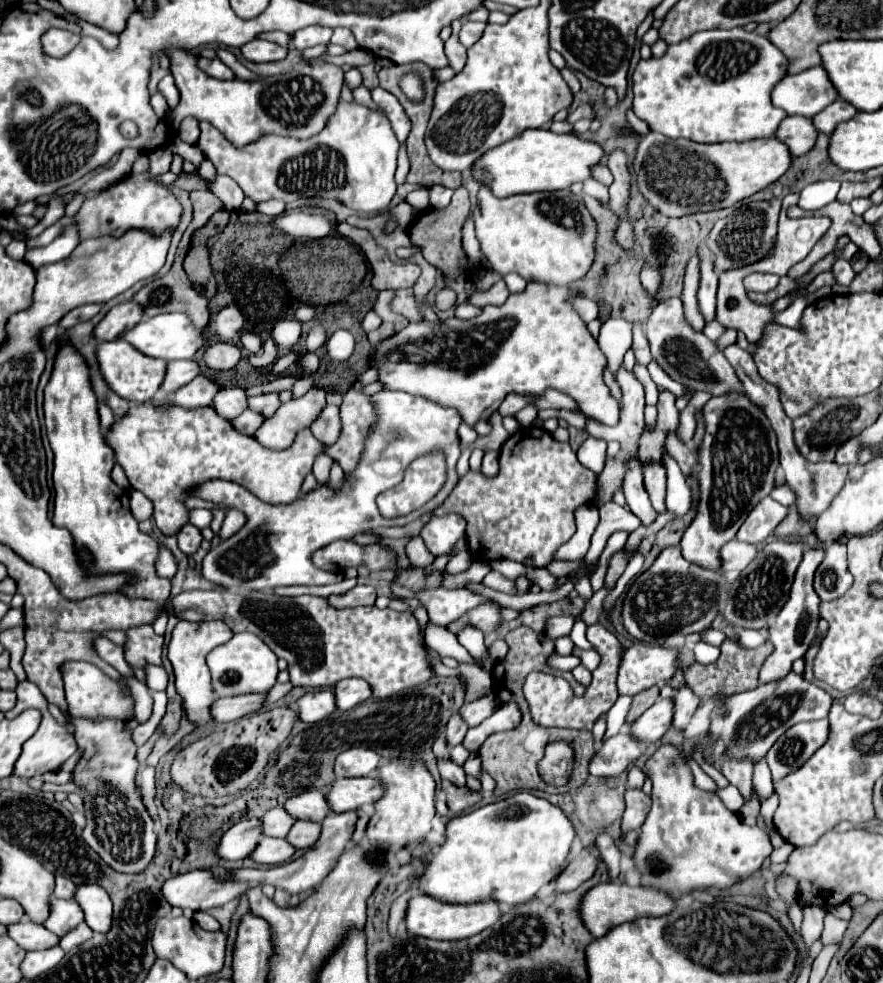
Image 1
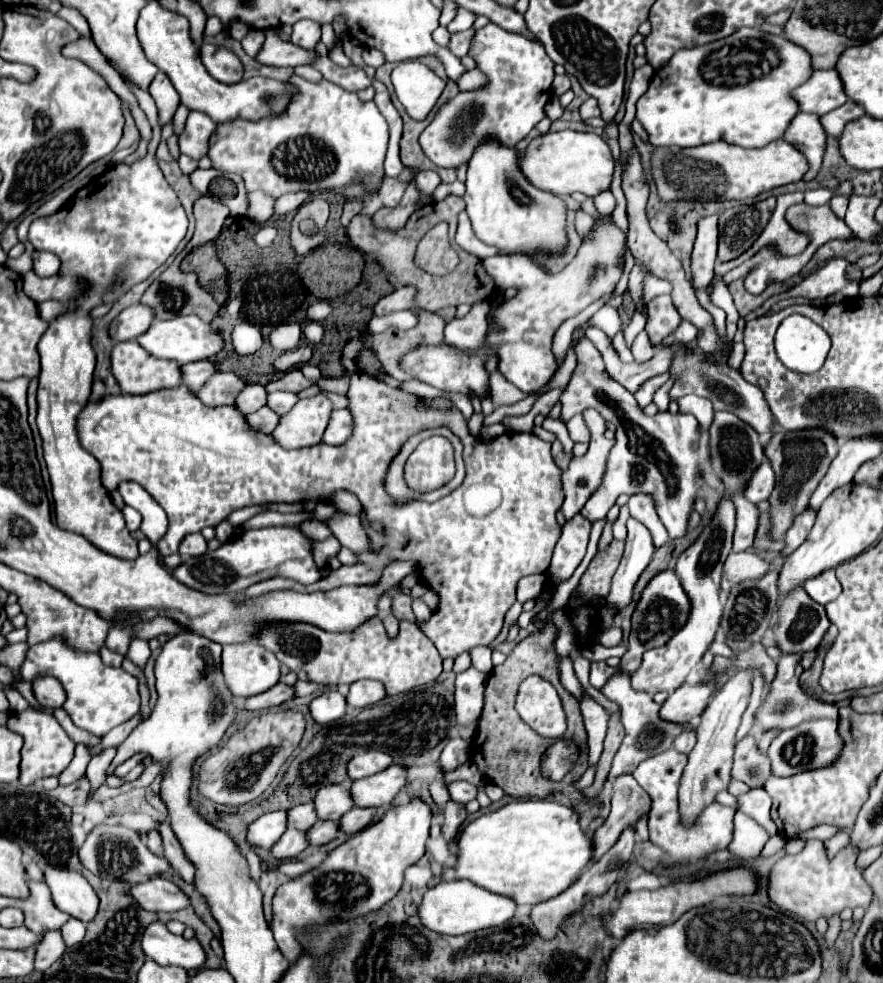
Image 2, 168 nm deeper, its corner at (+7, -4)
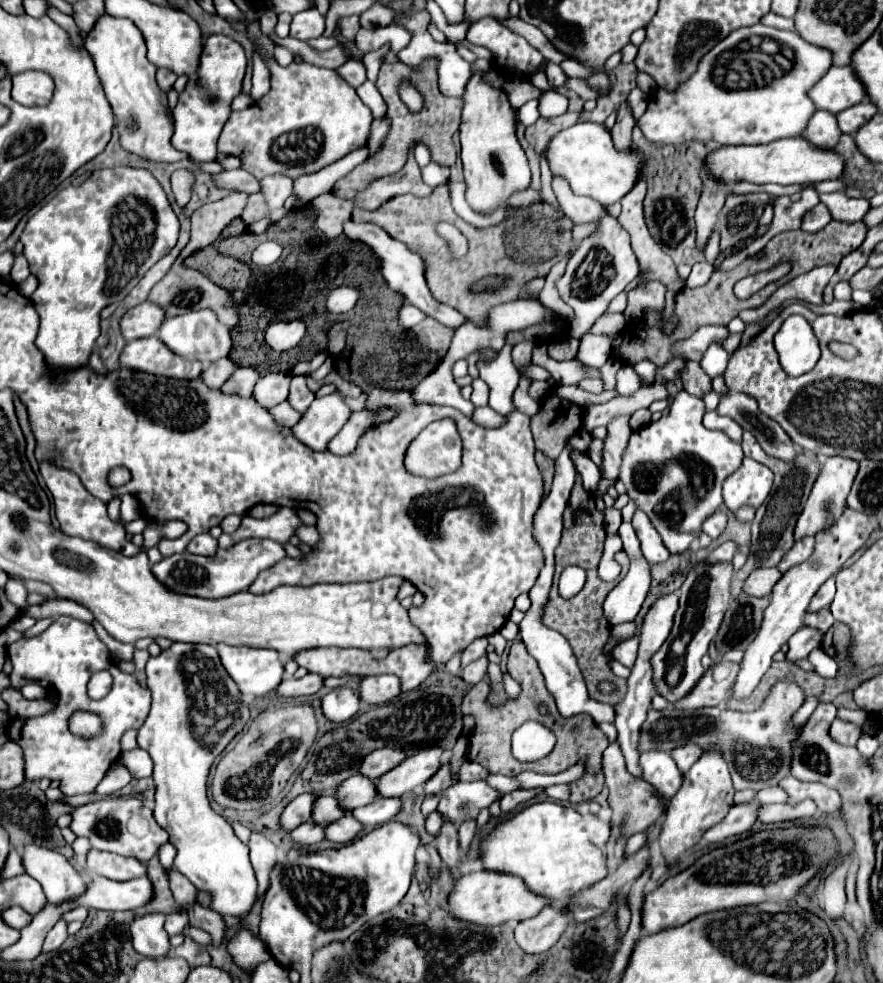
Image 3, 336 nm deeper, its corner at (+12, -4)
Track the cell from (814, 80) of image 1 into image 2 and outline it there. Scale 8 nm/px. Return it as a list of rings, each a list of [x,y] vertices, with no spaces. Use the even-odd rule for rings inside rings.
[[[814,70],[802,86],[792,90],[792,98],[798,102],[800,112],[818,116],[846,102],[846,94],[836,70]]]

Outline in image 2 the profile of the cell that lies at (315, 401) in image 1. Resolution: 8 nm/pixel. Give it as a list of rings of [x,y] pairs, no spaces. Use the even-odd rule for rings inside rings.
[[[322,392],[310,398],[302,398],[288,414],[280,418],[272,436],[286,450],[314,446],[320,442],[322,432],[326,430],[330,412],[332,404]]]

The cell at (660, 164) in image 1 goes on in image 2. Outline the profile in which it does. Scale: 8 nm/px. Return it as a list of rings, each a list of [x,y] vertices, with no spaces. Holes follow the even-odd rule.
[[[774,140],[764,148],[742,148],[712,142],[696,148],[654,148],[650,154],[650,176],[662,202],[722,202],[748,200],[776,186],[798,182],[808,170],[806,158],[788,142]]]

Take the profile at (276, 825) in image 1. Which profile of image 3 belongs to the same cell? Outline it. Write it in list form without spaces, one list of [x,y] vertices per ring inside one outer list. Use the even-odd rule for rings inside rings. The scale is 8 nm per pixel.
[[[321,796],[321,800],[317,800],[317,808],[313,808],[311,820],[325,826],[325,824],[335,822],[341,816],[347,816],[347,814],[351,814],[351,812],[341,808],[339,800],[335,796]]]

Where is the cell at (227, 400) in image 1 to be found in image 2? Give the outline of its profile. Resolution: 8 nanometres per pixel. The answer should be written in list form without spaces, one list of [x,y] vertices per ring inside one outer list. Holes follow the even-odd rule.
[[[260,384],[254,386],[246,386],[234,400],[234,406],[246,416],[250,412],[256,412],[258,408],[262,408],[266,404],[266,390]]]

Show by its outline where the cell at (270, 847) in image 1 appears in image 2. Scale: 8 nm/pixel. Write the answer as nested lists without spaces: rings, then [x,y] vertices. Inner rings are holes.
[[[286,830],[280,840],[270,848],[272,856],[276,860],[290,860],[290,858],[296,858],[304,848],[306,848],[306,836],[304,832],[298,832],[298,830]]]

